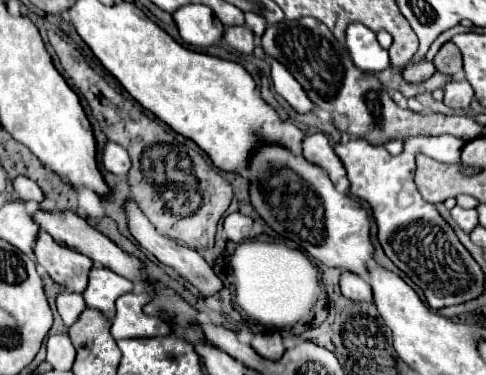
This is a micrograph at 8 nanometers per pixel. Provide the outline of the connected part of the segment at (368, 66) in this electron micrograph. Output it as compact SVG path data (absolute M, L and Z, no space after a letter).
M350 23L346 29L346 43L356 67L362 71L384 71L390 67L388 51L380 47L376 33L362 23Z

